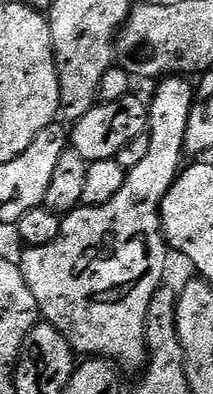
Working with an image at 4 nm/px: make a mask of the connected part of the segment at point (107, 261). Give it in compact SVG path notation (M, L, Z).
M172 74L154 85L155 97L149 100L147 109L149 154L127 172L125 186L121 186L119 193L101 206L80 206L66 213L57 238L45 246L24 247L23 260L18 261L29 290L33 290L40 317L66 336L76 353L87 358L114 360L123 370L142 369L149 359L147 311L153 294L164 283L163 271L167 268L169 253L159 206L184 167L185 126L189 126L189 114L195 101L196 85L187 80L190 79L186 75Z

